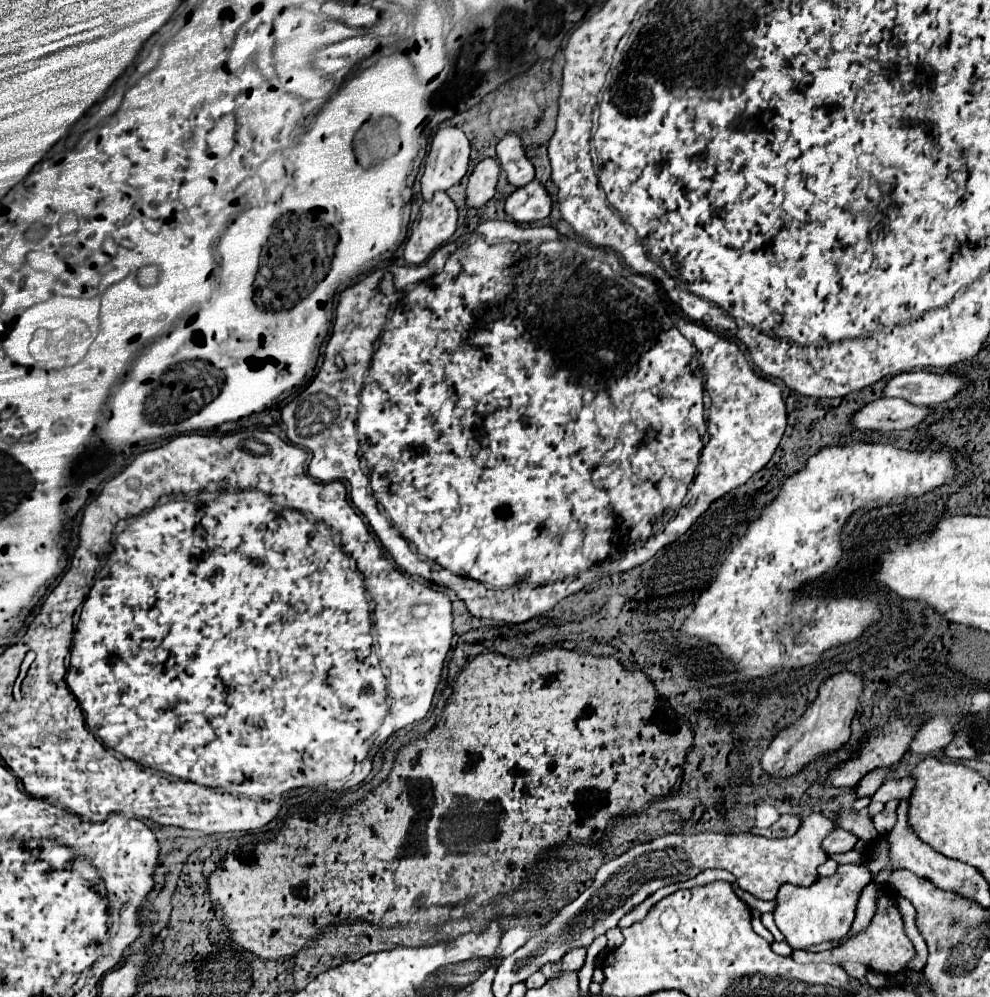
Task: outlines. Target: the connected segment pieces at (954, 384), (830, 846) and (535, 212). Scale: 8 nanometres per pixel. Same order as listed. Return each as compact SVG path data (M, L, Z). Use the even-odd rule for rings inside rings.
M906 372L884 384L882 396L906 398L914 406L936 406L952 398L964 386L964 378L932 372Z
M834 828L834 830L826 836L826 842L822 842L822 844L824 844L824 851L828 855L832 855L852 850L854 844L856 844L856 840L858 840L858 838L856 838L852 832L846 832L846 830L842 830L842 828Z
M534 180L518 190L514 190L504 206L506 214L518 224L532 224L550 214L550 196L544 186Z

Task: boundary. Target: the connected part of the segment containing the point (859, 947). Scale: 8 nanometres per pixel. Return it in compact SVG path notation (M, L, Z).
M888 890L888 898L886 900L880 900L876 904L876 912L874 912L868 928L864 932L858 932L858 934L846 938L840 946L830 948L828 952L792 952L792 958L798 964L817 962L843 964L846 960L852 960L852 962L862 962L864 966L868 966L868 968L872 968L876 972L896 974L900 968L904 968L906 954L912 954L912 950L914 950L910 938L906 936L904 922L902 922L902 914L898 910L896 900L898 900L896 892L894 890Z

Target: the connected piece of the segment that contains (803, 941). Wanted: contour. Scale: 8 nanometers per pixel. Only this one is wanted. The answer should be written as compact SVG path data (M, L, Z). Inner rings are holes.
M844 864L838 866L838 872L830 878L818 878L812 886L802 888L794 884L780 886L774 902L774 920L778 930L784 934L784 940L790 948L794 950L806 950L812 944L824 944L824 942L834 942L844 938L854 920L854 910L856 910L856 898L858 892L872 880L870 870L860 864Z

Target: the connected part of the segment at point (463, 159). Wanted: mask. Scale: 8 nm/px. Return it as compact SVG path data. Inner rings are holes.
M442 128L436 132L422 174L422 198L428 202L434 192L446 192L462 180L468 170L470 142L460 128Z

